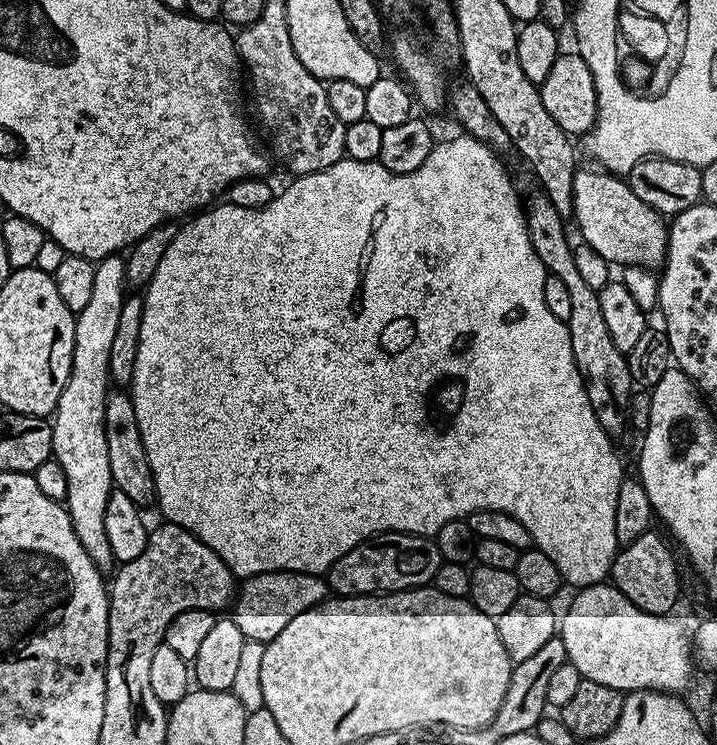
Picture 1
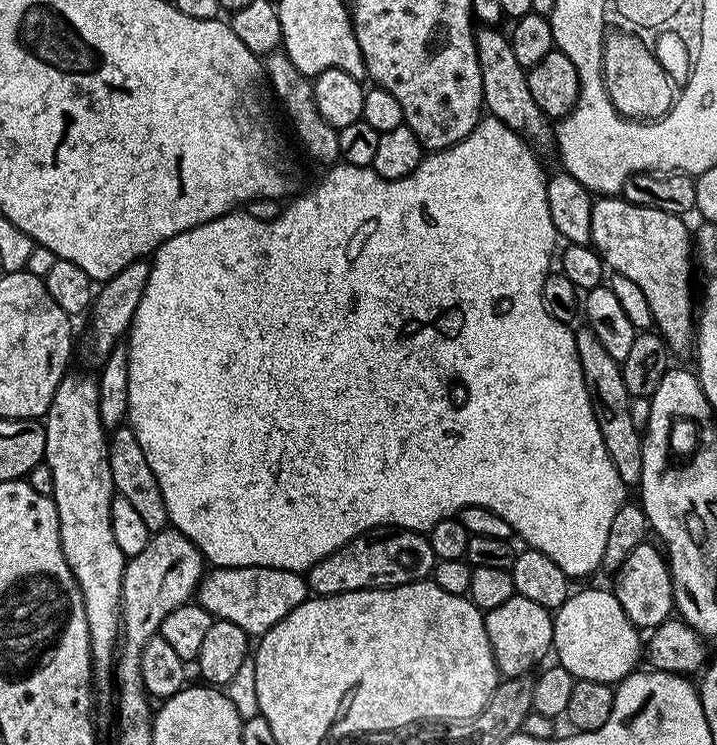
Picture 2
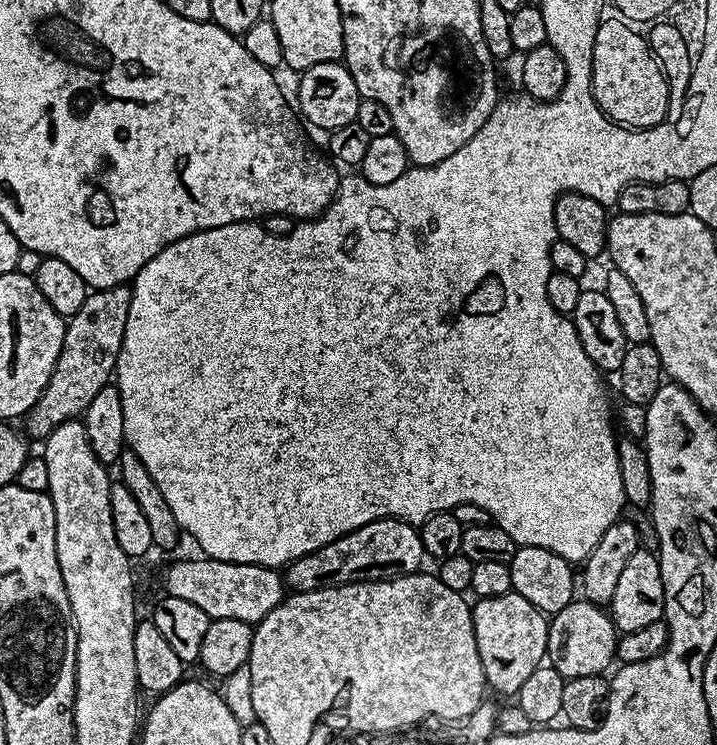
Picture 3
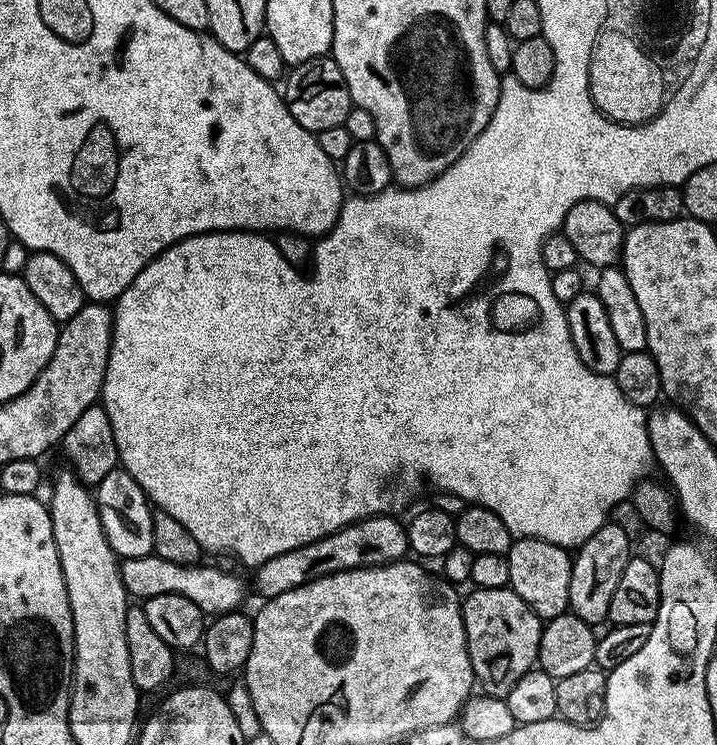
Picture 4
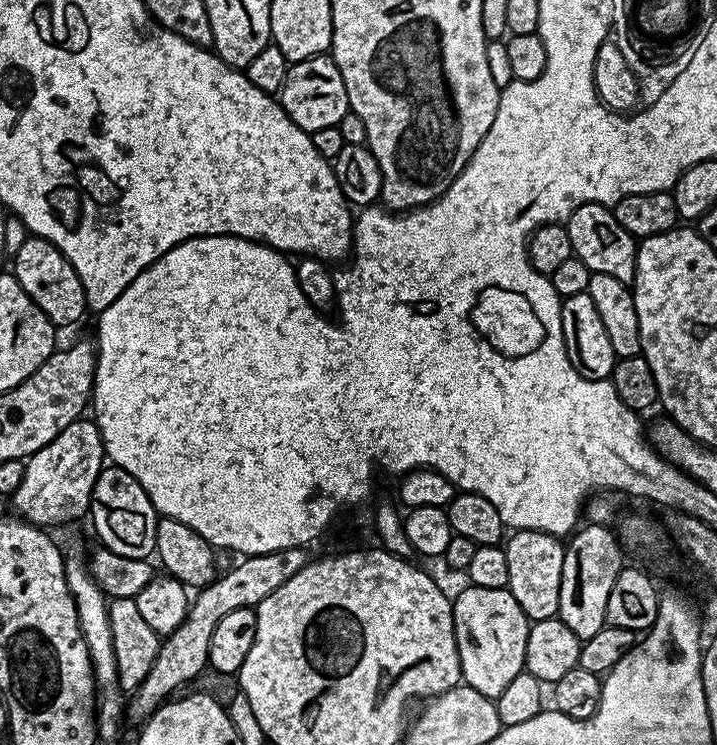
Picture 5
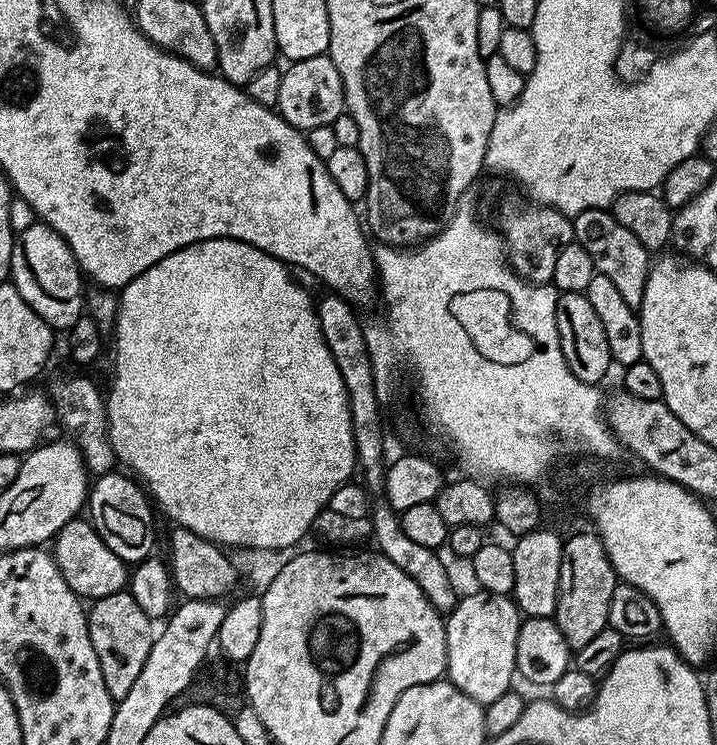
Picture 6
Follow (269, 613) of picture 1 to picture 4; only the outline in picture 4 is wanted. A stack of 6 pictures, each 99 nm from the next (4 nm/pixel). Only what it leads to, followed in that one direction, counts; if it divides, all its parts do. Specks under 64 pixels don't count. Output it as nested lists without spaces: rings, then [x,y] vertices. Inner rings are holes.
[[[155,554],[120,560],[122,582],[126,586],[129,597],[143,602],[150,598],[158,598],[158,594],[182,594],[182,598],[190,598],[194,606],[198,606],[206,614],[223,614],[235,612],[244,600],[244,584],[232,572],[223,572],[220,568],[211,568],[205,562],[179,564],[166,562],[166,558]]]

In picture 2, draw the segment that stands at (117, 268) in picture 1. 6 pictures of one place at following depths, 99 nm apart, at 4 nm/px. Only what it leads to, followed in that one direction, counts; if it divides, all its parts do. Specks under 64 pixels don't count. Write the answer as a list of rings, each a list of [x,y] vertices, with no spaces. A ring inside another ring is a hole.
[[[66,374],[54,394],[43,421],[46,434],[46,454],[44,463],[50,466],[54,474],[52,501],[58,510],[60,523],[60,541],[66,554],[66,562],[80,587],[82,602],[86,610],[86,624],[90,630],[90,654],[92,655],[92,679],[97,693],[111,697],[114,692],[114,665],[120,643],[120,615],[122,614],[122,578],[126,557],[118,550],[118,541],[114,539],[114,526],[110,526],[110,506],[114,489],[110,462],[108,461],[108,436],[98,414],[97,377],[72,376]]]

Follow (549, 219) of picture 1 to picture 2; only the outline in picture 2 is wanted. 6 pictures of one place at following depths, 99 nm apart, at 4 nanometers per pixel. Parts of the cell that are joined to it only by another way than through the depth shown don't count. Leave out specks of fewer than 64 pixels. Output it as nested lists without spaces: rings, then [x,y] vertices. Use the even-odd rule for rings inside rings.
[[[577,327],[575,333],[582,378],[586,378],[586,390],[592,399],[594,418],[598,422],[598,430],[602,430],[602,442],[606,442],[606,454],[610,454],[610,462],[614,462],[614,470],[618,470],[618,478],[622,478],[624,485],[639,485],[642,478],[644,441],[641,429],[636,429],[636,420],[632,417],[634,400],[629,396],[623,382],[621,361],[610,358],[610,354],[603,349],[602,342],[594,338],[588,327]]]

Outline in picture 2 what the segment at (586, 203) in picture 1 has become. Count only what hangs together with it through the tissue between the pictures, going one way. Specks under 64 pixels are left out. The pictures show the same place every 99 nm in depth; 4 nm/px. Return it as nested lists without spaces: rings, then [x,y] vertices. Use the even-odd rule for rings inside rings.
[[[619,195],[597,199],[592,205],[592,247],[615,275],[630,278],[642,286],[646,302],[650,302],[650,314],[655,331],[673,353],[684,352],[694,344],[694,292],[692,296],[692,272],[694,276],[694,236],[679,216],[666,214],[666,210],[650,210],[646,206],[634,206]]]

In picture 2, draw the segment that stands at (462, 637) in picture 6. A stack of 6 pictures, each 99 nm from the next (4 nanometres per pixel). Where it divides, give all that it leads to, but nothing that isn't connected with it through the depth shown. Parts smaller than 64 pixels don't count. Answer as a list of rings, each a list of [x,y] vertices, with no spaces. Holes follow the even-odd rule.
[[[515,594],[506,602],[502,602],[502,606],[494,606],[484,612],[486,634],[490,638],[496,671],[501,677],[531,673],[531,668],[544,655],[549,655],[552,647],[553,619],[553,613],[549,609],[538,606],[538,602],[530,602],[530,598],[522,598]]]

